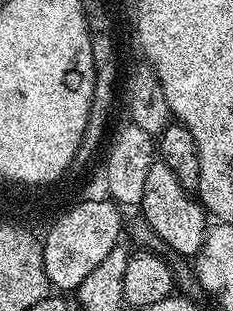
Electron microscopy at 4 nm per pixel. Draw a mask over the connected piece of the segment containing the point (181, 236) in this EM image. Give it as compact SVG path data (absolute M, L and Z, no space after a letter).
M154 160L150 170L147 171L139 213L159 242L161 240L163 245L170 246L177 254L195 256L206 240L206 235L201 234L201 225L204 224L206 215L203 213L200 201L189 194L192 193L183 184L179 184L175 172L171 172L171 168L167 168L165 162Z

